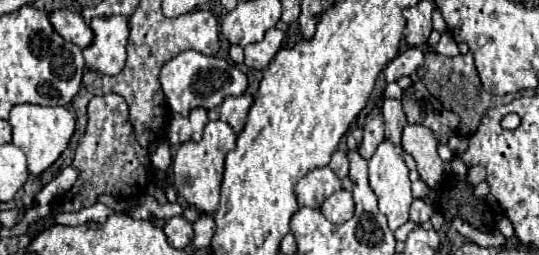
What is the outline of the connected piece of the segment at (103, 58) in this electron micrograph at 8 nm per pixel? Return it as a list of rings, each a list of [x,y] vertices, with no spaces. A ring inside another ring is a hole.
[[[97,17],[89,23],[93,41],[83,49],[85,69],[99,71],[103,75],[117,75],[125,65],[125,45],[129,37],[129,25],[125,17]]]

